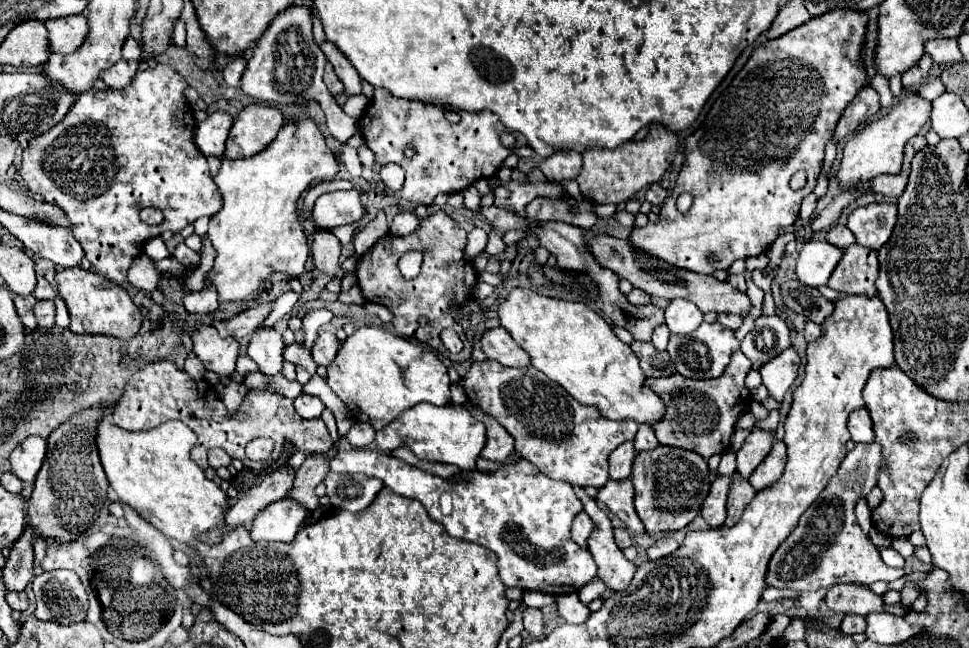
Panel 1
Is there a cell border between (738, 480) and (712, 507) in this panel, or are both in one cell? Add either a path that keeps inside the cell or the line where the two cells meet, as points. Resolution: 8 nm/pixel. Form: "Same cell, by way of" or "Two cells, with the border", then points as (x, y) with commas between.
Two cells, with the border (724, 526), (725, 521), (727, 520), (726, 504), (728, 494), (732, 486), (731, 476)

